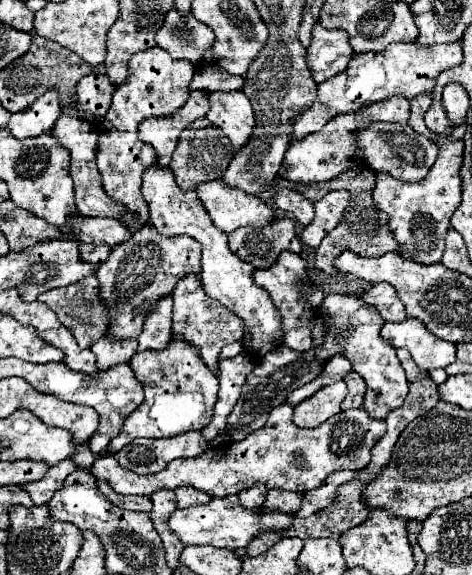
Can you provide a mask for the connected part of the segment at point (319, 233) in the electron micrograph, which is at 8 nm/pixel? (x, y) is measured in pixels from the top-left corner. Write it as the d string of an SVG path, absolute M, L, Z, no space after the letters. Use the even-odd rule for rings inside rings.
M331 191L323 199L319 199L315 203L315 219L303 229L301 241L311 247L319 247L323 237L339 225L349 197L351 195L347 195L347 191Z

